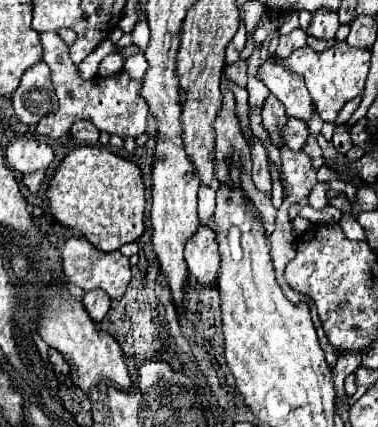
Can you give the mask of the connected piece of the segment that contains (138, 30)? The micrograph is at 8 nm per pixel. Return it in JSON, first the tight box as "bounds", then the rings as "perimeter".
{"bounds":[133,17,149,51],"perimeter":[[[139,17],[135,29],[133,29],[133,43],[143,51],[147,47],[147,41],[149,41],[149,29],[147,29],[147,21],[145,17]]]}

